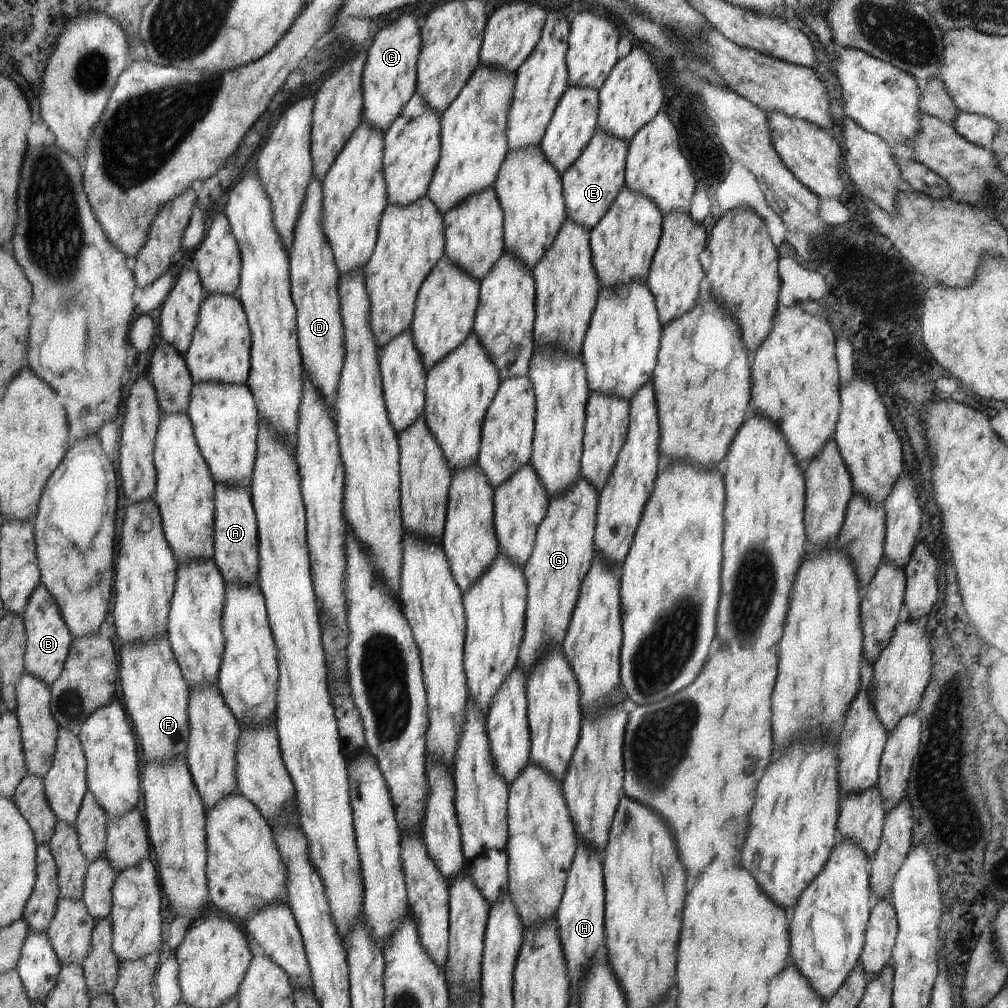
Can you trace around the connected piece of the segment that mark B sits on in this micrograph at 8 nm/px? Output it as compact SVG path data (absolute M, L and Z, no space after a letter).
M43 584L31 595L23 617L28 632L26 670L52 687L66 669L66 660L75 638L63 618L57 599Z

